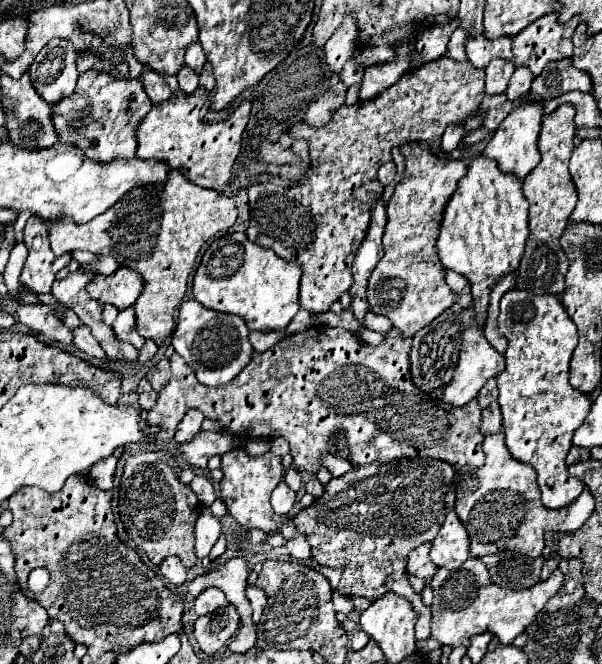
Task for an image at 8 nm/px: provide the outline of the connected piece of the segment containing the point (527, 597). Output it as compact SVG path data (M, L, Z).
M469 557L459 569L437 569L431 589L433 589L433 621L431 621L431 639L435 639L441 647L469 647L469 639L479 633L493 633L499 637L503 645L513 643L517 635L521 635L527 625L537 617L537 613L545 607L545 603L557 593L563 585L561 571L553 571L547 581L537 583L531 589L523 591L505 591L499 585L491 583L487 567L481 559Z

